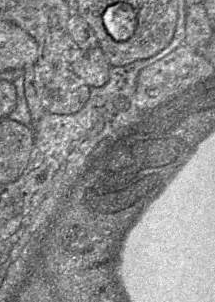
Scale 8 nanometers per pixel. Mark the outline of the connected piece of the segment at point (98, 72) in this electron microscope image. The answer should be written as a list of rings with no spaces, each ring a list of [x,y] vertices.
[[[98,46],[80,49],[77,57],[68,65],[90,88],[101,87],[108,80],[110,65]]]

